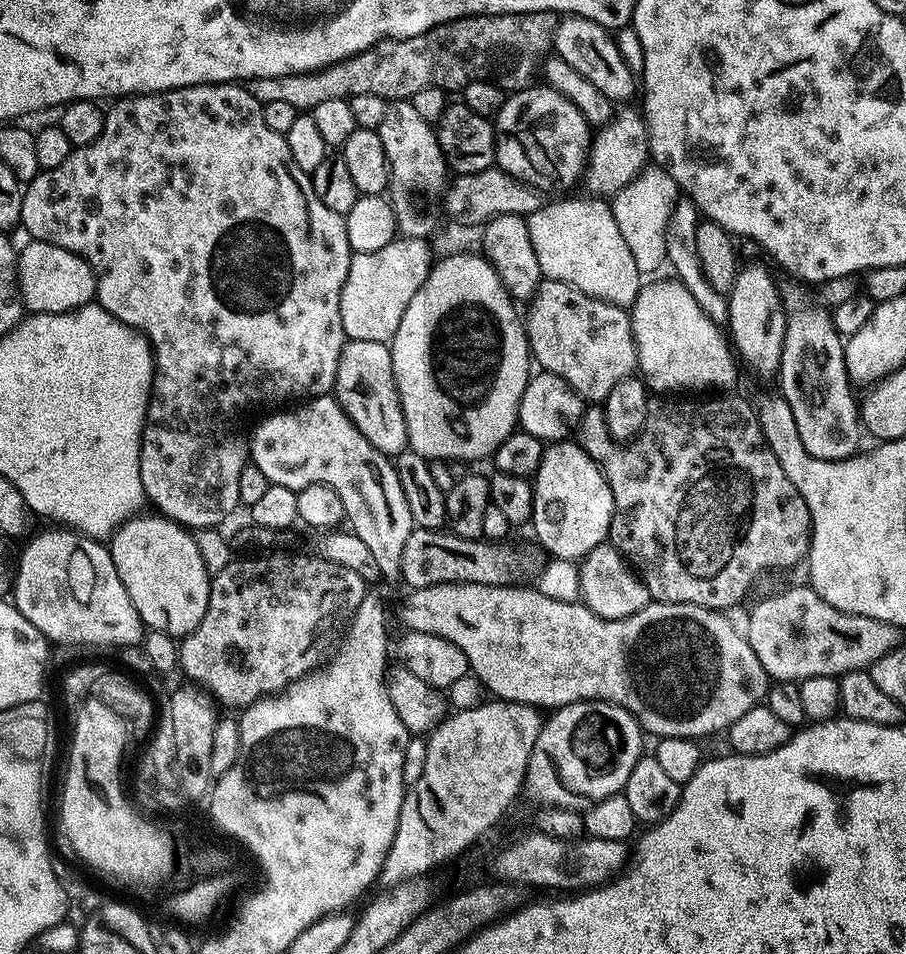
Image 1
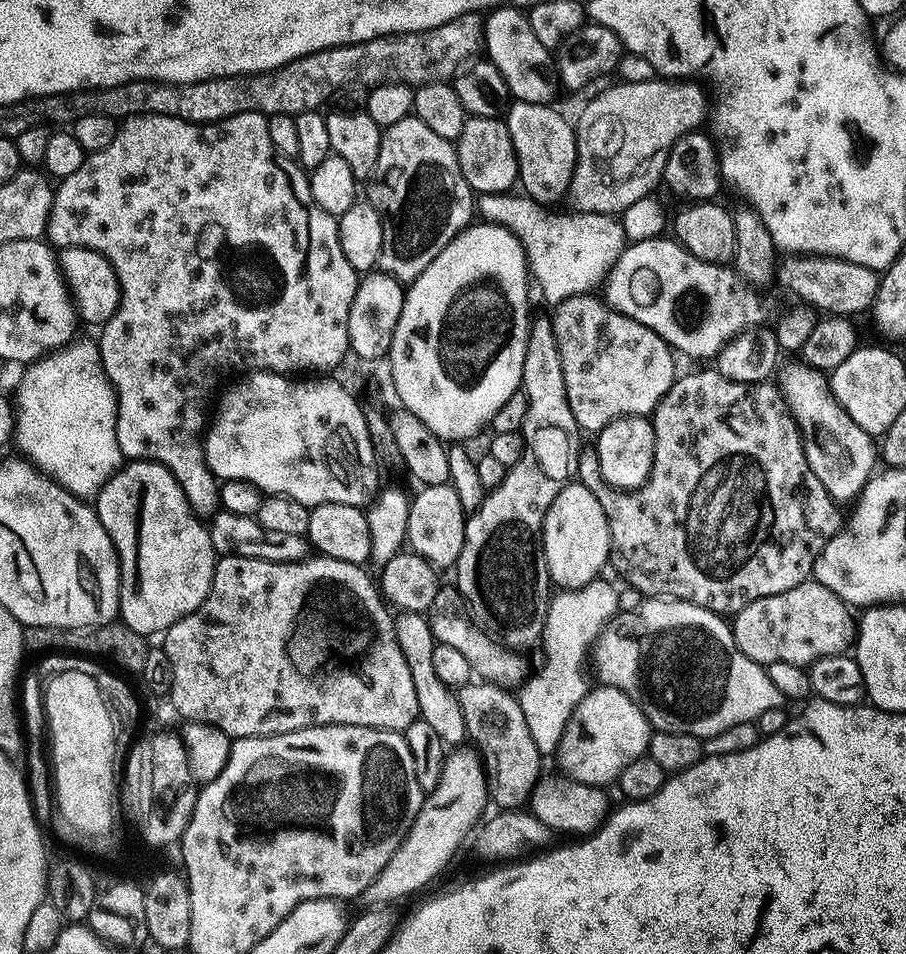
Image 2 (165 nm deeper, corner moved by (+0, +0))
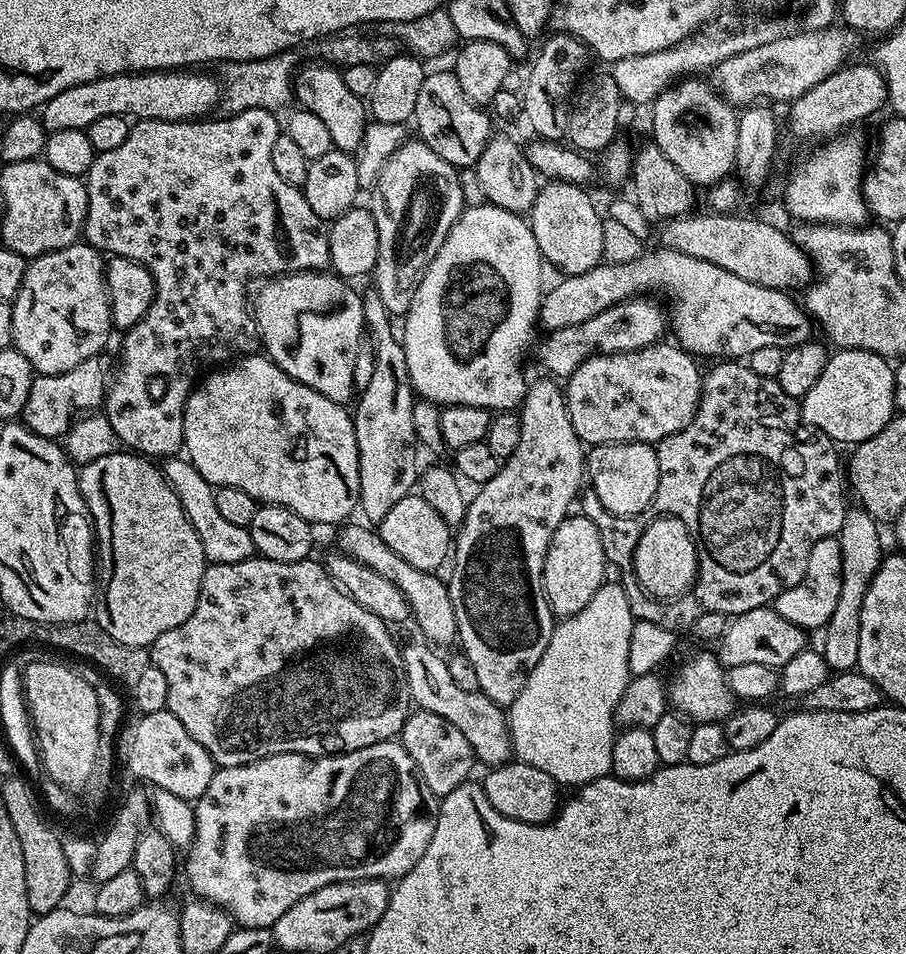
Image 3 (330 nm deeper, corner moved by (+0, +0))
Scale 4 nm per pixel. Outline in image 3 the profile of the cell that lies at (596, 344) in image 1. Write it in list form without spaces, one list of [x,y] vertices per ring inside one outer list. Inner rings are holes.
[[[657,342],[629,352],[591,356],[574,374],[567,377],[566,395],[570,422],[585,445],[625,444],[638,441],[639,444],[659,444],[662,438],[682,430],[692,420],[700,404],[700,381],[702,368],[695,364],[688,352],[675,343]]]

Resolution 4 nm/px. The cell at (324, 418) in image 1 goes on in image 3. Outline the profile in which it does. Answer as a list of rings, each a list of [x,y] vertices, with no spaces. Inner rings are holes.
[[[264,354],[245,355],[243,358],[237,359],[231,366],[209,371],[197,383],[188,395],[188,401],[184,404],[183,451],[186,453],[187,459],[191,460],[192,465],[198,470],[198,474],[202,474],[202,478],[206,478],[208,484],[216,488],[234,486],[238,490],[246,490],[246,494],[253,496],[257,502],[280,504],[284,508],[294,510],[294,514],[306,518],[314,526],[320,526],[320,524],[343,525],[360,503],[360,451],[356,441],[356,421],[353,413],[345,405],[326,398],[318,390],[314,390],[288,376],[273,360],[268,359],[267,355]]]

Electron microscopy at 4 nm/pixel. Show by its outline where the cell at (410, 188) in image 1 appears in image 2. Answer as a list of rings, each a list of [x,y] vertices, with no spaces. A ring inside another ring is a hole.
[[[415,114],[383,129],[378,166],[366,187],[367,203],[376,207],[384,223],[384,249],[380,255],[379,271],[388,272],[401,282],[417,280],[422,270],[426,270],[426,266],[438,258],[440,251],[474,220],[474,193],[466,178],[462,178],[455,143],[446,138],[438,138],[438,134],[434,134],[434,130],[430,130],[430,126],[426,126],[426,122],[419,120]]]

